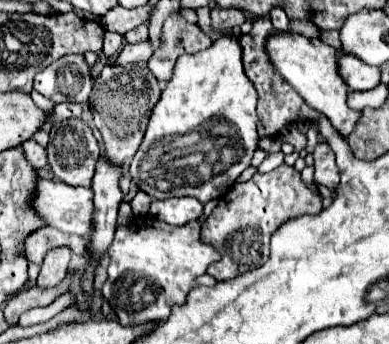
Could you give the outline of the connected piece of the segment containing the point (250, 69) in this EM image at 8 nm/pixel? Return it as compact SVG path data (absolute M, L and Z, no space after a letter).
M258 17L254 21L254 27L248 35L240 37L242 45L242 61L244 61L244 73L252 81L256 93L258 93L258 137L276 137L280 129L296 119L310 121L310 117L320 117L312 107L306 105L306 101L280 77L280 73L270 65L270 59L266 57L266 39L274 33L274 27L270 25L270 17Z

